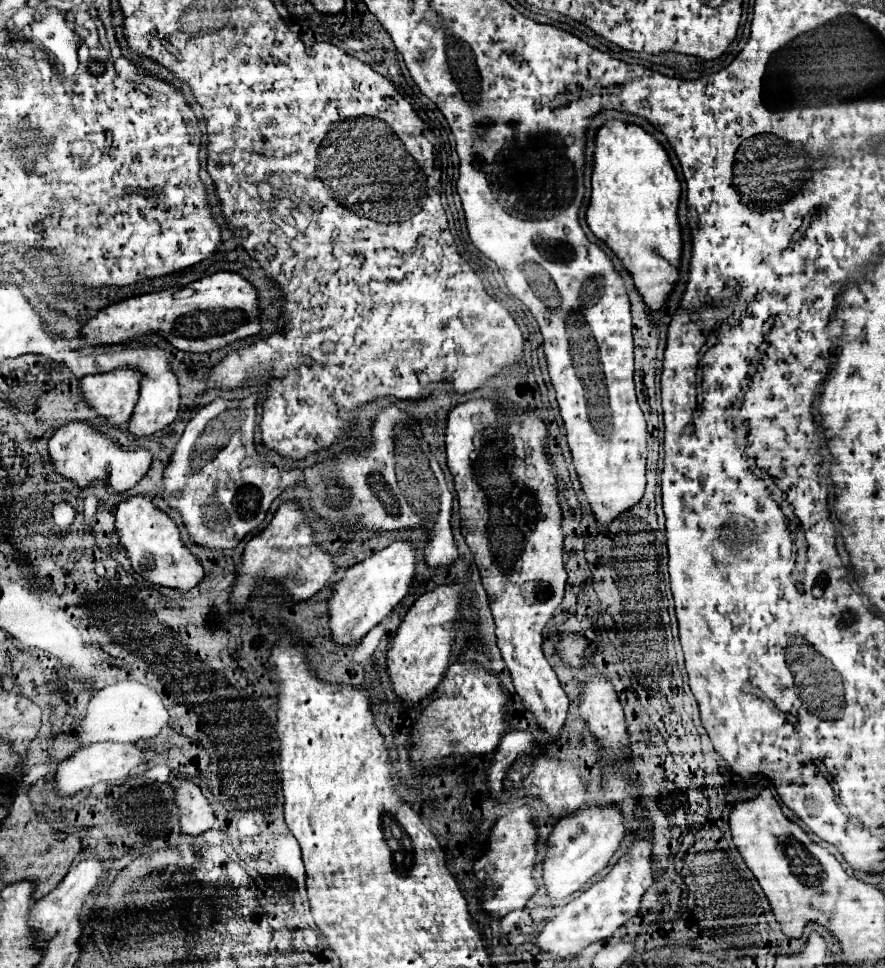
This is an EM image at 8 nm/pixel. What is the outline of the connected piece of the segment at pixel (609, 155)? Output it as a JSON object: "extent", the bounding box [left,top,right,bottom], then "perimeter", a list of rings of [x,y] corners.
{"extent":[586,122,682,320],"perimeter":[[[606,122],[596,134],[592,198],[586,210],[588,228],[620,258],[640,292],[648,318],[654,320],[678,282],[682,228],[678,220],[680,182],[666,150],[640,126]]]}

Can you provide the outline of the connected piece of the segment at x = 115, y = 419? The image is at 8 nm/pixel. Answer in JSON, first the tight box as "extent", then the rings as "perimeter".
{"extent":[80,368,140,426],"perimeter":[[[120,368],[106,374],[86,376],[80,380],[80,392],[86,404],[106,418],[110,426],[124,426],[138,402],[140,372]]]}

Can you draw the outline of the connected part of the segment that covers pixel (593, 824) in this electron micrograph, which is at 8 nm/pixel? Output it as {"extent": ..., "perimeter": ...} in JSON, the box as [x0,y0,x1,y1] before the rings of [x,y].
{"extent":[542,808,626,902],"perimeter":[[[586,808],[582,814],[572,814],[558,820],[548,836],[548,854],[542,860],[542,878],[550,902],[576,894],[592,876],[604,870],[612,854],[618,850],[624,834],[626,828],[618,808]]]}

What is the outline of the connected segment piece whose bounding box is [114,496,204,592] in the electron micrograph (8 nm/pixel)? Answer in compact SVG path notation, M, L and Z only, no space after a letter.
M134 496L126 502L120 502L114 528L118 534L118 544L128 552L132 570L142 574L150 584L186 592L204 578L200 562L182 544L176 524L162 510L158 510L148 496Z

